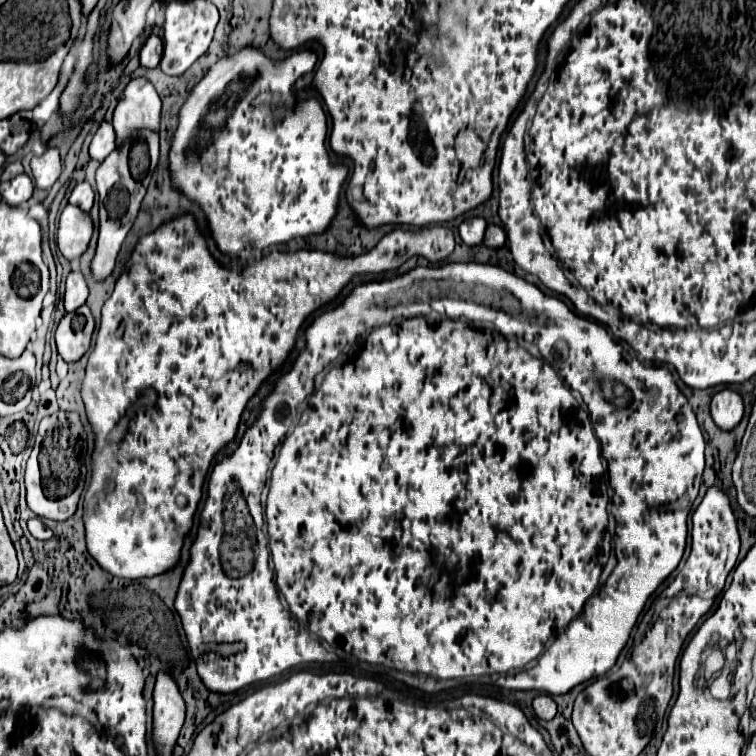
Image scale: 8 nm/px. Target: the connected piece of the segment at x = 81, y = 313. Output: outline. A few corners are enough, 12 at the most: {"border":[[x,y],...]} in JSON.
{"border":[[87,306],[57,326],[59,356],[73,364],[91,346],[95,320]]}

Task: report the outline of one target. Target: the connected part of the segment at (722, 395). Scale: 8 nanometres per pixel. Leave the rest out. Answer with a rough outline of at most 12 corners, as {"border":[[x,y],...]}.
{"border":[[735,390],[711,398],[711,416],[721,430],[743,418],[743,398]]}

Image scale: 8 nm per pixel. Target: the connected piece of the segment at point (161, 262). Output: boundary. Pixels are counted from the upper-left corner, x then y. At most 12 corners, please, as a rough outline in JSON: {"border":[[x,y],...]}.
{"border":[[193,214],[145,234],[81,398],[85,542],[117,578],[181,560],[213,458],[359,256],[225,268]]}

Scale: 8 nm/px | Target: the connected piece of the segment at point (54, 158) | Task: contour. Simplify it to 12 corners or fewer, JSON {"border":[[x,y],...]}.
{"border":[[57,148],[31,160],[35,188],[51,190],[61,174]]}

